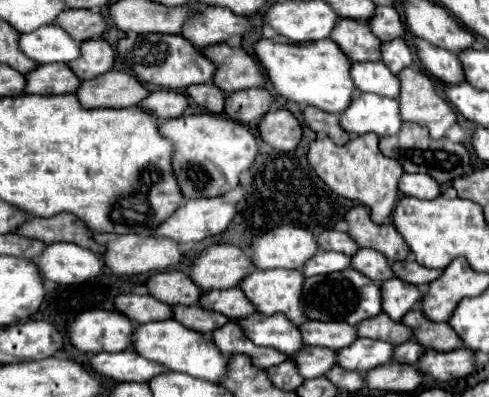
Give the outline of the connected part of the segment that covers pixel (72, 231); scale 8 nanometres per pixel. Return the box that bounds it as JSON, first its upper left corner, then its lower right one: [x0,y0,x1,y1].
[16,213,104,255]

